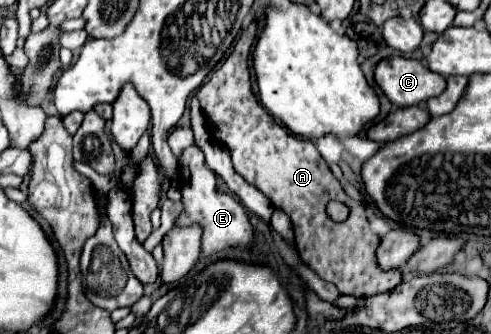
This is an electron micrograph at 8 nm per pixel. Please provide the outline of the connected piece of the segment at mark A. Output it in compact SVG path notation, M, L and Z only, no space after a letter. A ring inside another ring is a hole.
M253 21L249 25L249 29L239 35L239 39L235 41L229 57L221 63L221 67L209 77L207 83L203 83L197 89L197 97L201 101L201 111L205 115L211 137L217 143L221 143L221 145L225 145L229 149L231 159L233 159L233 169L249 185L257 187L277 209L281 209L283 213L289 215L289 219L293 223L293 233L295 233L295 247L297 247L303 263L309 265L321 279L333 283L339 289L341 295L369 297L369 295L377 295L377 293L383 293L383 291L391 291L393 287L397 287L401 283L401 269L385 271L385 269L379 267L375 251L377 251L381 239L369 227L365 205L361 201L351 199L345 193L341 183L331 173L327 161L315 149L313 141L291 135L285 127L281 127L281 123L273 115L269 115L269 111L265 111L265 107L261 107L257 97L253 95L249 57L251 57L251 49L255 45L255 39L257 39L257 23ZM331 199L337 199L337 201L345 203L351 209L351 215L349 215L349 219L345 223L335 223L335 221L331 221L327 217L325 205Z

